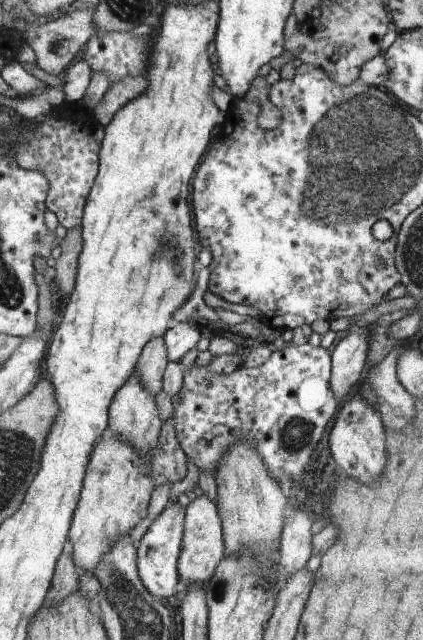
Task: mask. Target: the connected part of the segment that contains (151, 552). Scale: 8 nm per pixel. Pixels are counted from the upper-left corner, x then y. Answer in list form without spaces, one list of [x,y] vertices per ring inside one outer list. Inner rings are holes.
[[[174,499],[154,518],[154,522],[138,544],[139,574],[146,589],[160,599],[175,596],[181,592],[181,575],[179,560],[182,555],[187,524],[187,508]]]

